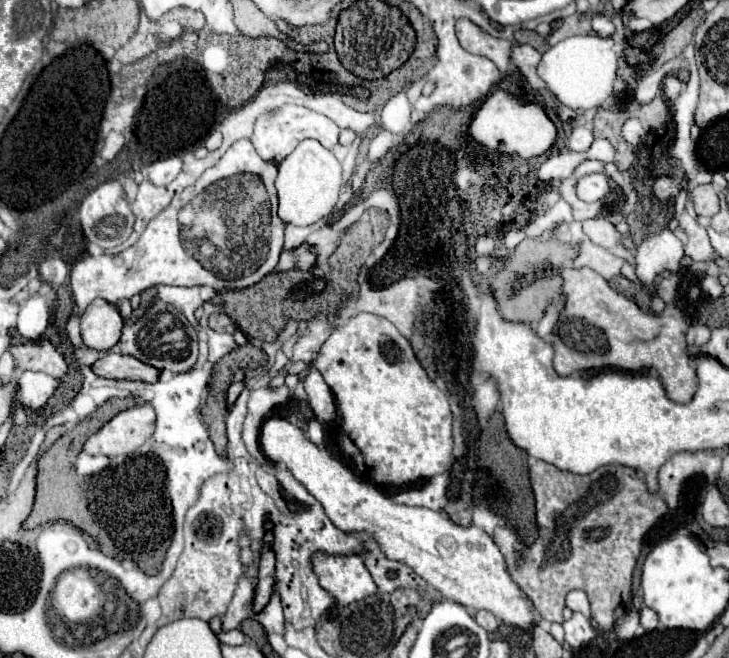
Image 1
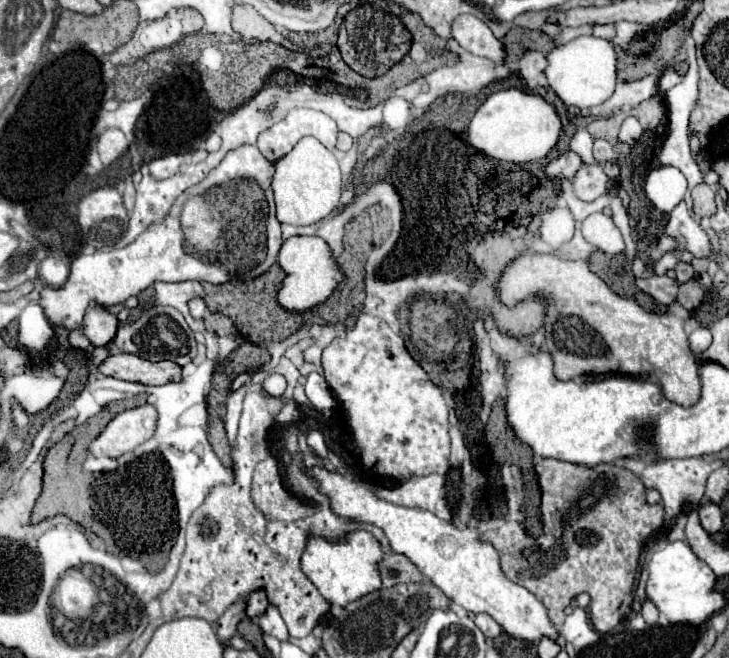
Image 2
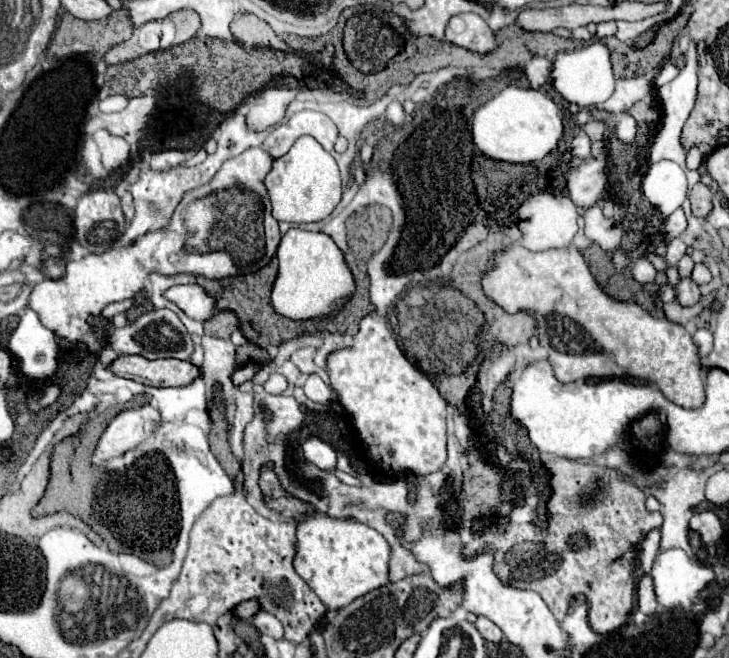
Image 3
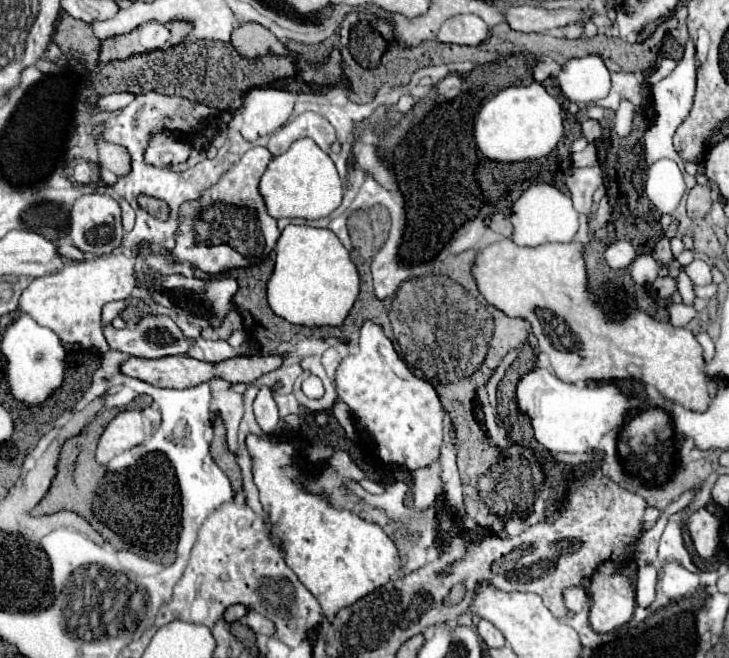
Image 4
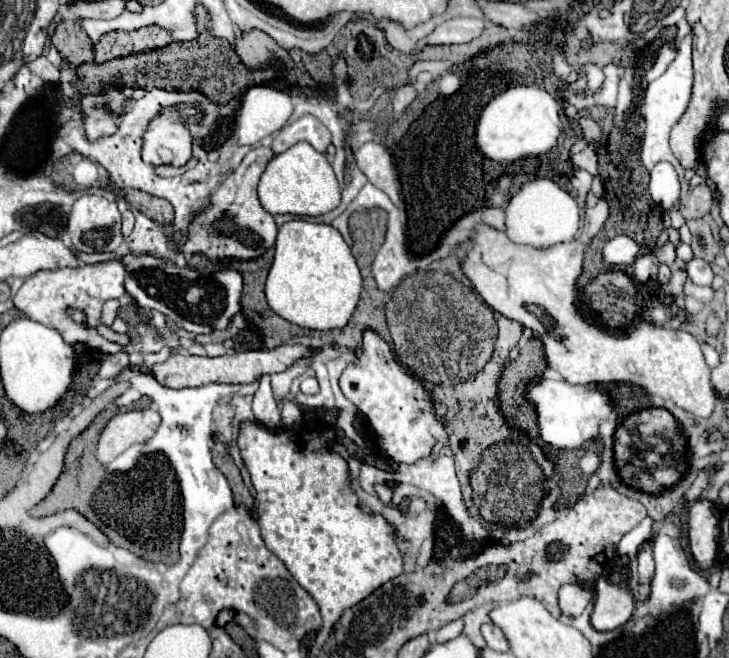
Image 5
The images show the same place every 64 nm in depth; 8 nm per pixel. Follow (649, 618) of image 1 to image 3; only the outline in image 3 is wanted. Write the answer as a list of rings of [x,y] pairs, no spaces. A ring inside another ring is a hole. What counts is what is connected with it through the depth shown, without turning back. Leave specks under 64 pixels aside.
[[[644,574],[638,584],[638,610],[644,612],[648,618],[652,618],[658,612],[658,604],[654,598],[654,588],[652,588],[652,578],[650,574]]]

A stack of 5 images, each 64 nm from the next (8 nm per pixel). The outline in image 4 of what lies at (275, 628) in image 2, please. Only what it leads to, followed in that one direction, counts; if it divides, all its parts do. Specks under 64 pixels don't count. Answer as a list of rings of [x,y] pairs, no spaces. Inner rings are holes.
[[[249,612],[248,616],[246,616],[246,624],[256,634],[264,634],[264,636],[272,636],[274,634],[274,622],[270,622],[268,618],[262,618],[262,614]]]

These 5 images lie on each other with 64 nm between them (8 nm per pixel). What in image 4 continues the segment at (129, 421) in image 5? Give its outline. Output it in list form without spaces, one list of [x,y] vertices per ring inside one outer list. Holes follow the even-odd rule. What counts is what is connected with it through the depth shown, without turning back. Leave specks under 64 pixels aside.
[[[150,406],[144,410],[120,412],[100,436],[100,442],[96,448],[96,460],[100,464],[108,464],[114,456],[122,454],[124,450],[130,450],[142,444],[142,440],[154,434],[158,426],[160,426],[160,414]]]

